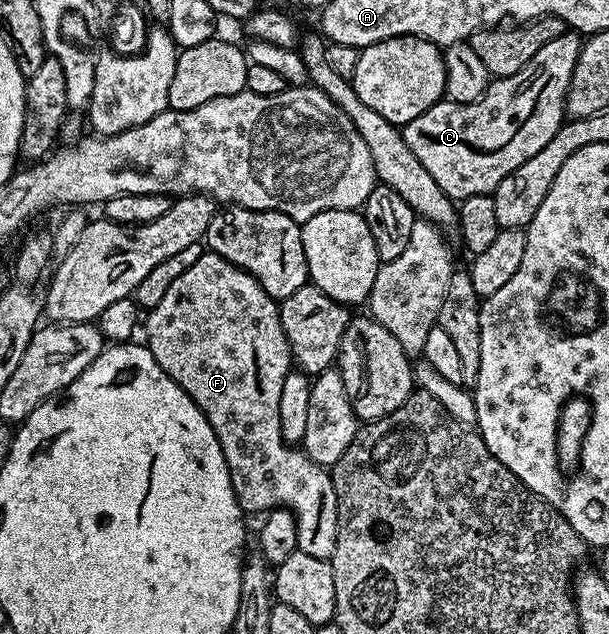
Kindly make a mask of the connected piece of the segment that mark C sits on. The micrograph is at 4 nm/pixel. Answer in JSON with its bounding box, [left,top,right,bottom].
[401,29,583,201]

